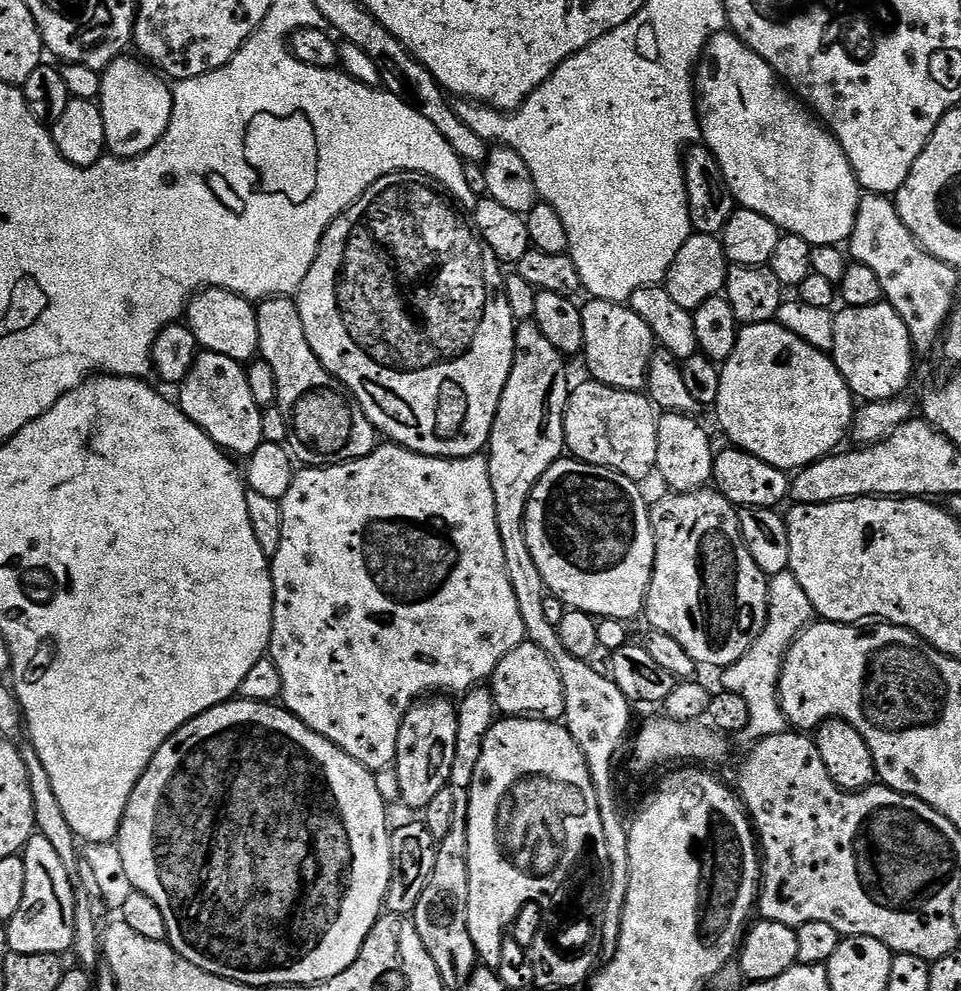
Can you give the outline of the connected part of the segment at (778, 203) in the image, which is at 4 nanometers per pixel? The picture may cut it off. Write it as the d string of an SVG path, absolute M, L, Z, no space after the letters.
M725 30L717 32L709 40L707 48L704 49L703 57L694 73L694 87L698 97L700 135L703 143L714 154L714 158L726 178L728 189L732 191L732 199L736 201L737 205L741 208L749 208L766 218L770 218L770 222L774 222L780 227L781 233L802 238L807 244L813 246L818 244L843 245L852 235L862 199L862 189L860 183L856 180L856 171L850 166L850 162L835 136L795 95L785 91L774 69L758 53L747 48L731 31Z

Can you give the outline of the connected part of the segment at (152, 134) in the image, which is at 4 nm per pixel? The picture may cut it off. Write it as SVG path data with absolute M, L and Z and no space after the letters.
M125 54L115 60L109 68L103 69L100 77L98 103L102 122L106 126L107 151L121 158L146 154L160 141L162 134L166 134L172 121L172 88L169 81L157 75L147 63L131 60L130 57Z

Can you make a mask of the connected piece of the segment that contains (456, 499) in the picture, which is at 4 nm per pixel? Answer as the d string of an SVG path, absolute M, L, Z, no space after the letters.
M395 442L381 443L370 454L345 464L332 464L328 468L301 467L293 475L286 494L280 499L282 510L282 546L278 546L278 554L270 558L272 565L272 585L274 586L274 614L272 615L272 642L270 645L270 659L274 666L278 666L278 674L282 674L282 704L288 711L294 713L310 730L322 734L334 746L338 746L350 758L358 761L363 768L375 774L385 771L395 761L396 747L398 746L398 730L412 709L412 705L429 694L452 694L460 692L467 694L473 688L483 685L491 677L492 671L514 650L519 644L525 643L526 637L522 626L522 610L518 610L518 598L514 598L514 586L510 586L510 578L506 574L506 554L502 554L502 538L498 534L498 514L494 506L494 486L490 486L490 470L488 457L484 454L463 456L460 460L449 460L446 456L424 456L421 452L412 452L409 448L401 448Z

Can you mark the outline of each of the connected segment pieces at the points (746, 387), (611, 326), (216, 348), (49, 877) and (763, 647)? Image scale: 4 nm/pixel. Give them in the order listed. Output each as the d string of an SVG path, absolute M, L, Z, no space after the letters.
M778 322L771 324L746 324L743 325L738 334L738 342L734 346L734 354L725 360L720 370L720 385L718 386L718 398L714 405L716 416L720 419L720 428L729 436L731 443L743 452L748 452L751 456L757 456L762 462L766 462L775 468L785 470L799 470L807 468L808 465L823 460L825 456L831 456L841 447L840 444L849 435L852 421L854 419L854 397L848 384L842 378L842 374L836 368L836 362L827 351L814 348L806 343L802 338L790 330L786 330Z
M589 299L581 307L584 351L582 361L593 381L618 390L640 392L648 383L648 367L652 361L654 341L650 326L634 314L627 303Z
M206 288L197 292L188 301L186 324L192 329L196 343L203 351L226 354L226 358L234 358L241 362L257 359L260 335L256 308L253 301L236 292L227 292L224 288Z
M39 834L32 836L24 847L26 866L26 891L22 893L22 906L18 914L7 921L8 946L18 954L57 954L67 953L74 942L74 914L76 913L77 889L73 877L62 866L62 858L54 851L54 846Z
M791 570L771 577L768 581L768 617L764 632L754 642L746 654L736 664L723 669L719 673L723 691L738 694L750 706L750 722L748 732L756 738L782 734L789 727L788 719L780 709L780 671L784 668L784 660L792 649L796 637L813 623L814 613L810 598L806 598L806 590L802 590L798 578L794 578Z

